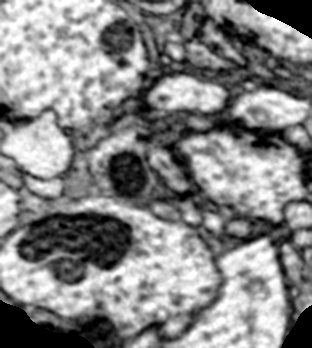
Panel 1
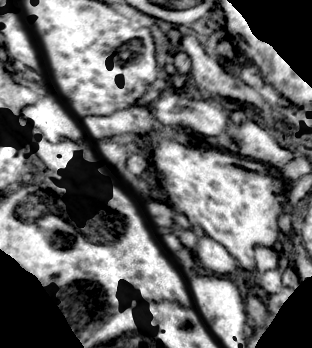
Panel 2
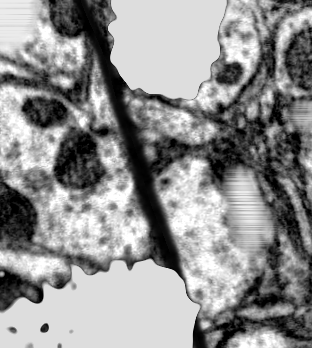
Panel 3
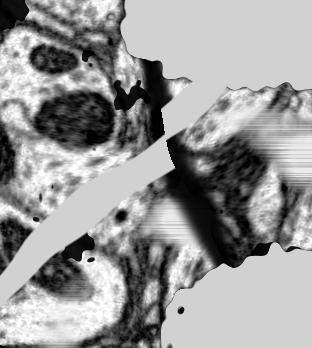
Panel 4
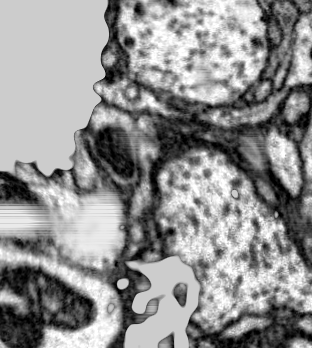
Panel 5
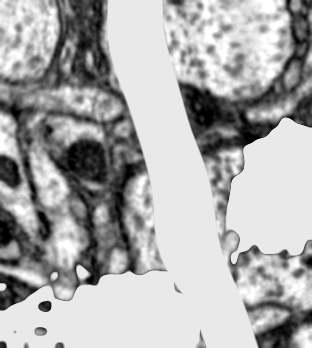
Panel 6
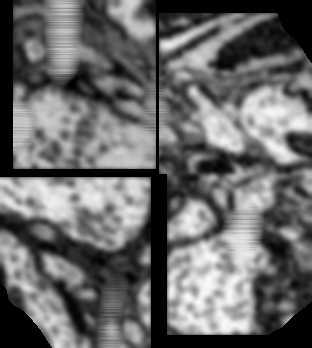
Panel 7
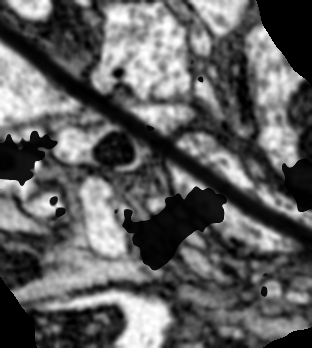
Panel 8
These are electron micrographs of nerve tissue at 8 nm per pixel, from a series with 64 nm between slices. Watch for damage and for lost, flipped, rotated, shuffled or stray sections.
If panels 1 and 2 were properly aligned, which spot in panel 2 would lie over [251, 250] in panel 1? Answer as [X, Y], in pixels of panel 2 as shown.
[219, 281]

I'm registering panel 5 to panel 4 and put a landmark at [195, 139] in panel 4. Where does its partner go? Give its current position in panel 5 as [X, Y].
[207, 95]

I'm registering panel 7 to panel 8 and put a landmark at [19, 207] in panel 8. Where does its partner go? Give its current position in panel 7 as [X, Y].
[284, 97]

